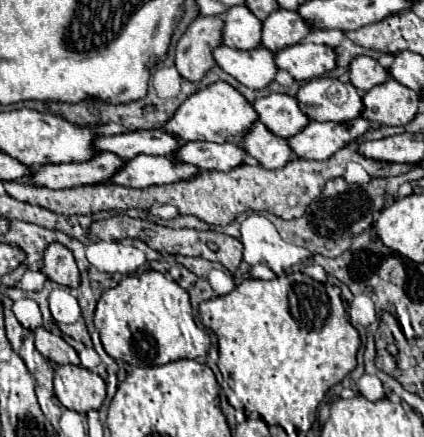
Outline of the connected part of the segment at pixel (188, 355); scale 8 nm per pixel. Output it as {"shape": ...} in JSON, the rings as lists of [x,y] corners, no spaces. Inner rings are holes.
{"shape":[[[154,269],[128,275],[114,289],[106,289],[98,299],[94,323],[106,353],[134,367],[196,359],[210,349],[210,337],[194,323],[188,291]]]}

